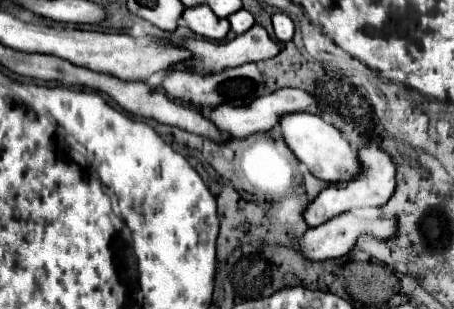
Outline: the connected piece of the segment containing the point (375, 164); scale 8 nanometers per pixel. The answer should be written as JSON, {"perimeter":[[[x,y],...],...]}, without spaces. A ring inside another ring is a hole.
{"perimeter":[[[367,141],[361,147],[359,157],[367,171],[363,171],[357,179],[353,179],[345,187],[327,187],[325,191],[321,191],[321,195],[317,195],[317,199],[313,203],[309,203],[309,207],[305,209],[305,221],[309,227],[317,227],[343,211],[351,211],[351,209],[359,209],[359,207],[383,207],[391,199],[391,195],[397,187],[397,177],[395,177],[397,165],[395,165],[393,157],[387,151],[383,151],[375,141]]]}

